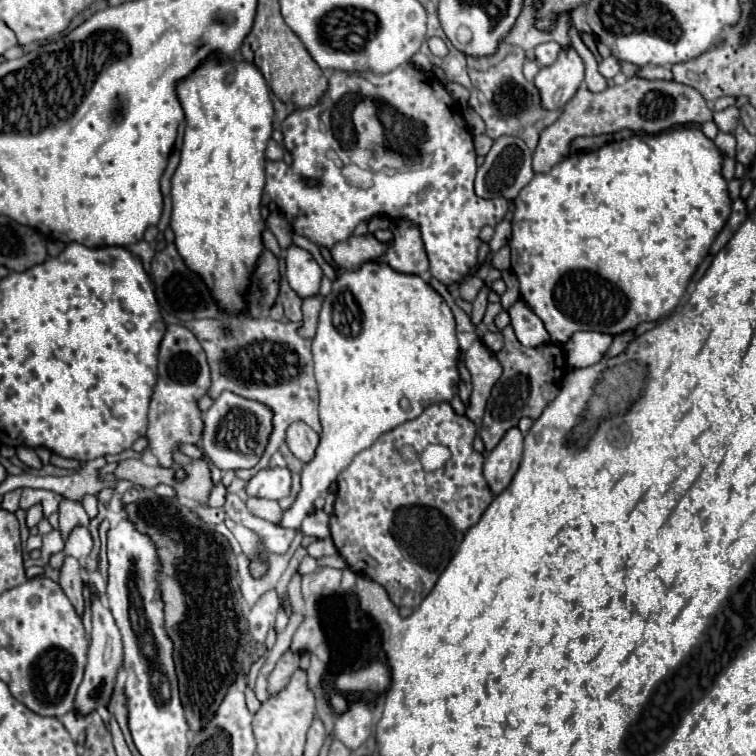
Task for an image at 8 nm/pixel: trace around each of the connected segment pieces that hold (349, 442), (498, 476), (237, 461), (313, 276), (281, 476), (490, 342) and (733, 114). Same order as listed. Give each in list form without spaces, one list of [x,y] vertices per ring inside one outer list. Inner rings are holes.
[[[369,260],[355,270],[335,266],[337,278],[333,290],[323,300],[319,314],[317,334],[313,338],[313,362],[315,378],[319,384],[319,418],[321,418],[321,442],[315,458],[303,466],[301,492],[295,504],[283,512],[281,526],[299,528],[303,518],[313,510],[313,502],[327,492],[329,484],[345,470],[353,456],[369,448],[381,434],[395,426],[417,418],[427,406],[443,400],[451,400],[457,394],[459,372],[459,344],[455,338],[455,318],[431,284],[417,274],[403,274],[393,270],[387,262]],[[401,398],[411,400],[411,412],[399,406]]]
[[[511,428],[499,446],[487,456],[483,464],[483,476],[491,488],[491,492],[497,496],[501,494],[513,480],[523,452],[523,434],[519,428]]]
[[[223,392],[213,406],[203,416],[205,430],[203,430],[203,450],[205,456],[221,470],[241,470],[241,468],[253,468],[271,438],[273,432],[273,410],[257,400],[243,398],[233,392]]]
[[[291,244],[285,250],[285,264],[287,264],[285,276],[291,284],[291,288],[301,298],[309,298],[319,292],[319,282],[321,282],[323,272],[307,250]]]
[[[267,468],[247,482],[247,494],[281,500],[291,494],[291,472],[287,468]]]
[[[487,332],[482,336],[482,342],[486,347],[493,353],[497,353],[501,348],[503,348],[504,340],[500,332],[492,333]]]
[[[725,108],[721,112],[713,112],[713,122],[721,132],[733,134],[737,128],[737,118],[739,118],[739,108]]]

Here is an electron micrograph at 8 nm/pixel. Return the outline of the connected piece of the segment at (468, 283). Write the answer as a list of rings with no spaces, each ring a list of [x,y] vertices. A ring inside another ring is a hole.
[[[473,276],[473,278],[465,280],[465,282],[459,286],[459,296],[461,296],[463,300],[467,300],[467,302],[473,302],[475,296],[477,296],[477,292],[479,292],[481,288],[483,288],[481,278],[479,278],[479,276]]]

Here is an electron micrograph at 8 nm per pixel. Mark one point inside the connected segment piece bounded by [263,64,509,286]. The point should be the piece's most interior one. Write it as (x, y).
(425, 169)

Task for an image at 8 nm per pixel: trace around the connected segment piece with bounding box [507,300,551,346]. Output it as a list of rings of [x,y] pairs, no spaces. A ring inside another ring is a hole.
[[[517,300],[509,310],[511,326],[515,330],[515,336],[523,346],[541,346],[543,342],[549,342],[549,332],[545,330],[543,322],[535,312],[521,300]]]

